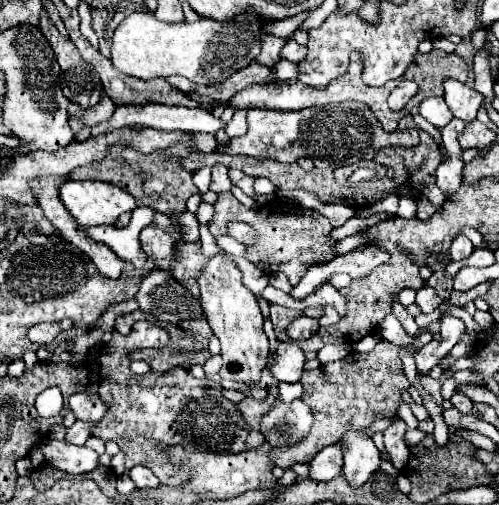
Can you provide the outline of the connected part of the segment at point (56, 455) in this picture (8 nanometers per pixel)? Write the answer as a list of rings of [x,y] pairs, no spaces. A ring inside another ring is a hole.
[[[47,440],[45,442],[45,460],[71,476],[87,474],[97,466],[97,454],[85,446],[75,446],[75,444],[65,444],[59,440]]]

